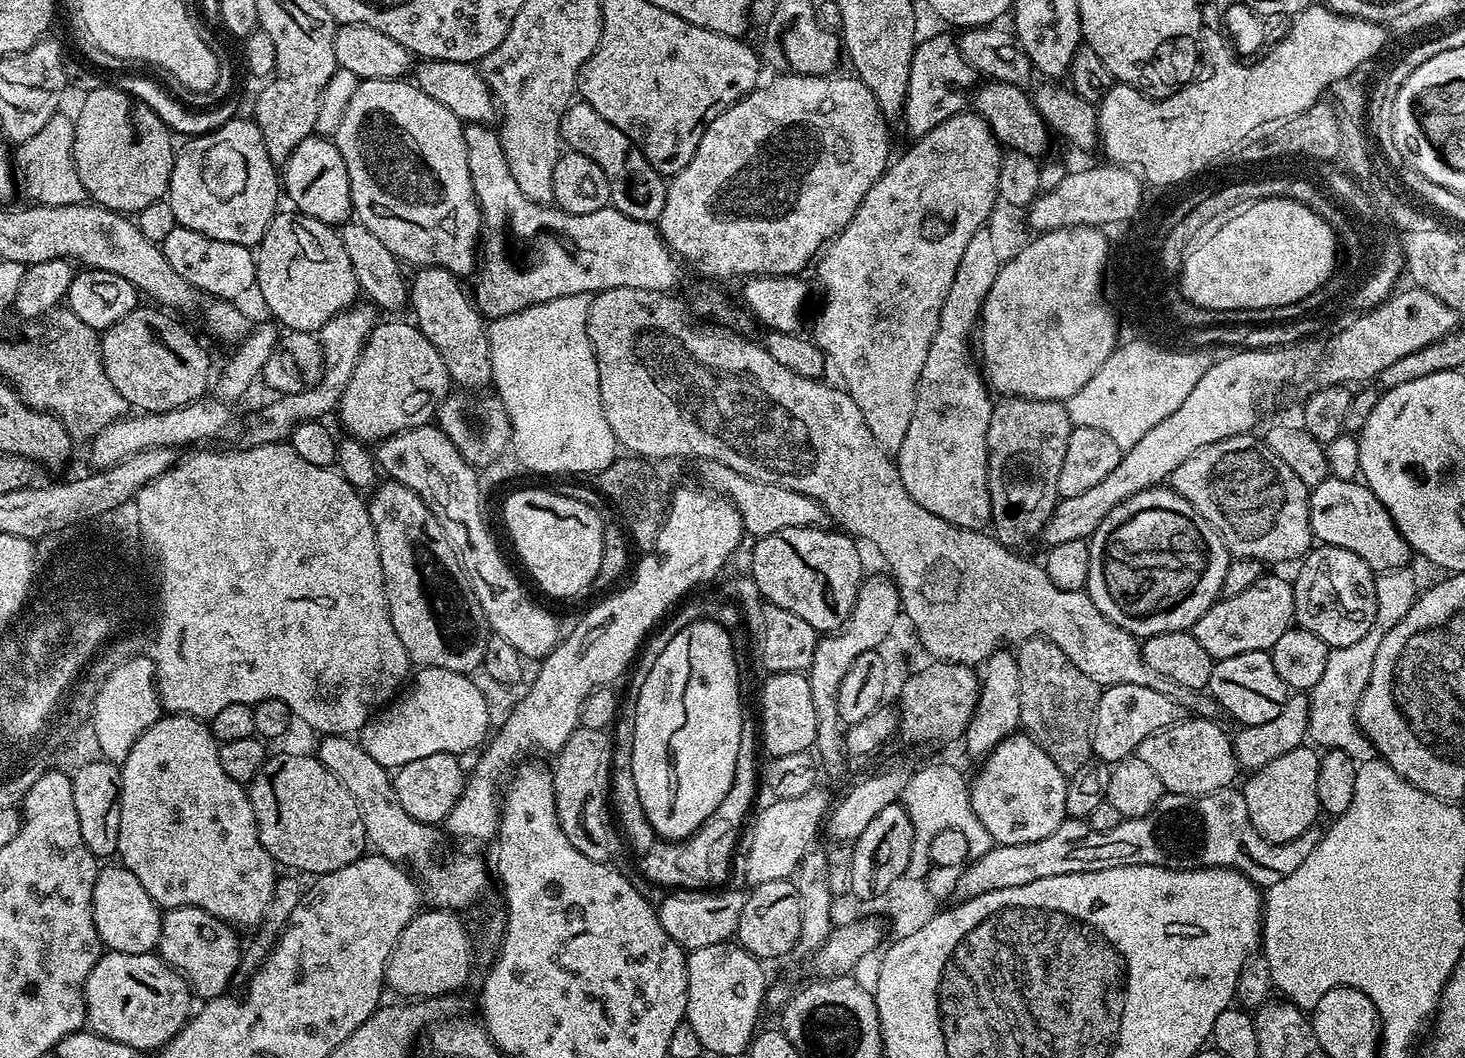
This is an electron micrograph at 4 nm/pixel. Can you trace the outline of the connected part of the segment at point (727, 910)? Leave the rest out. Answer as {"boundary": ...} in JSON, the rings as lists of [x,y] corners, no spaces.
{"boundary":[[[724,890],[669,891],[668,897],[658,904],[662,930],[666,930],[666,934],[670,934],[670,938],[674,938],[674,942],[678,942],[685,950],[731,941],[737,935],[746,896],[740,890],[720,891]]]}

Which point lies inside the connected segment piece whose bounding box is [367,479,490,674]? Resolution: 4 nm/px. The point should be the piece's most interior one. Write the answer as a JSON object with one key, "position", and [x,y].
{"position":[433,607]}

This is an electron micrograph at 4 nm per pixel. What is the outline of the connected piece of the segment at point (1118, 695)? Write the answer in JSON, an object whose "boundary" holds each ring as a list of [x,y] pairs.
{"boundary":[[[1133,684],[1104,688],[1100,694],[1096,720],[1093,722],[1092,755],[1105,762],[1115,762],[1131,756],[1141,742],[1150,738],[1150,734],[1169,727],[1173,722],[1179,721],[1181,716],[1180,705],[1166,694],[1158,694],[1158,690]]]}

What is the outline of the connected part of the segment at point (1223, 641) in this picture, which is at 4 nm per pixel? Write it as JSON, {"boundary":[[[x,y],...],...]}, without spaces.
{"boundary":[[[1265,574],[1260,577],[1250,590],[1242,590],[1242,594],[1234,594],[1234,598],[1221,598],[1217,600],[1202,618],[1190,629],[1192,636],[1198,638],[1198,643],[1204,647],[1206,654],[1210,654],[1213,661],[1234,658],[1234,654],[1246,654],[1247,652],[1268,652],[1286,634],[1288,628],[1293,627],[1296,607],[1294,606],[1294,594],[1292,593],[1292,584],[1284,581],[1280,576],[1271,576]]]}

